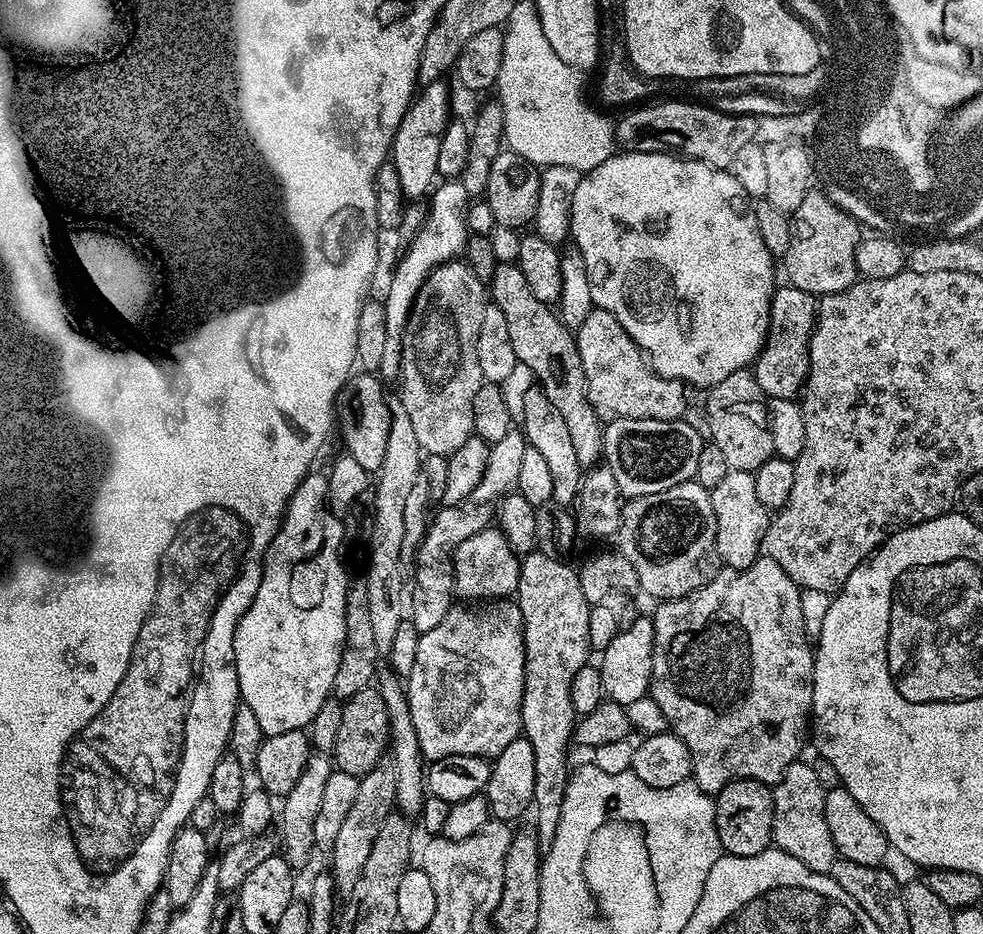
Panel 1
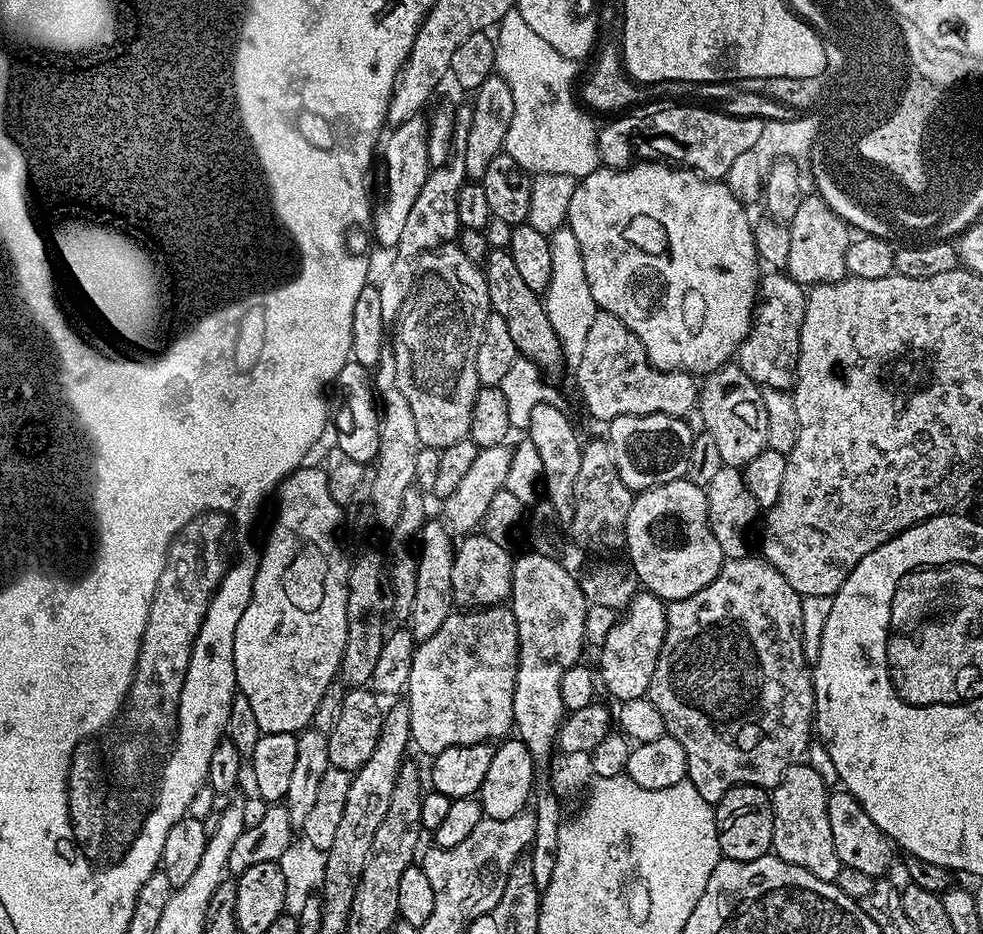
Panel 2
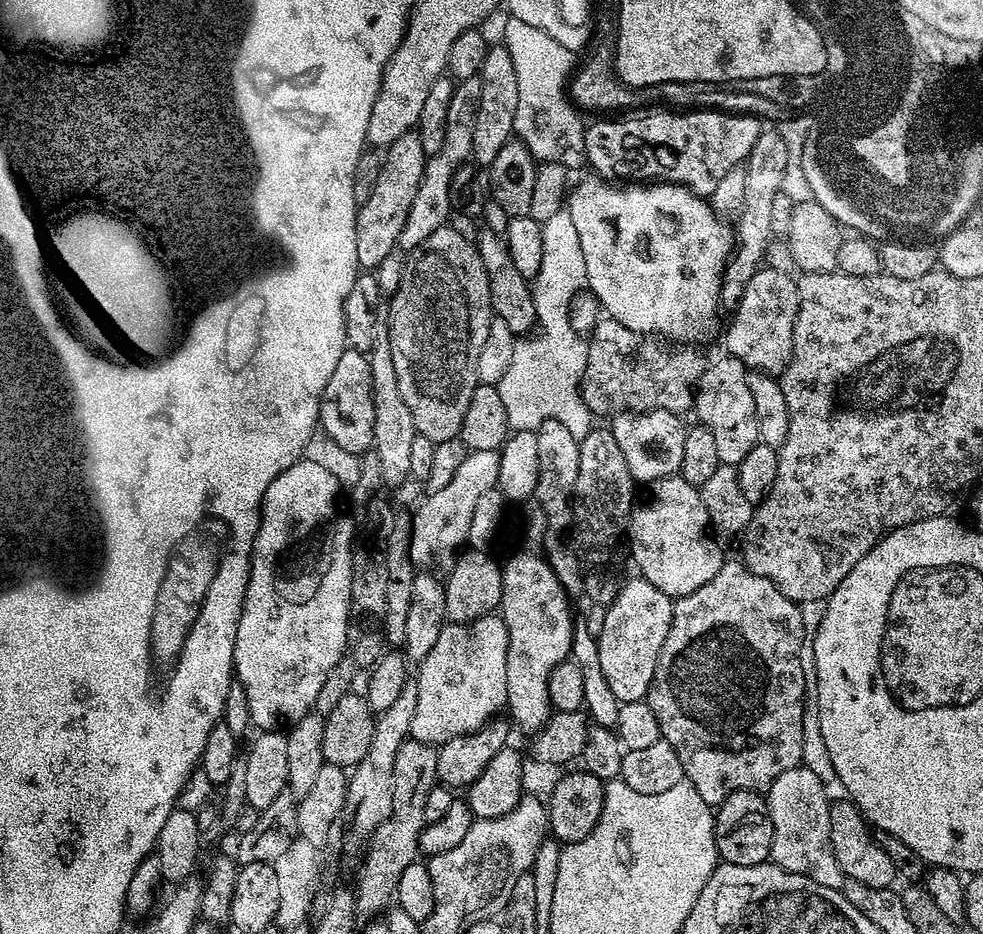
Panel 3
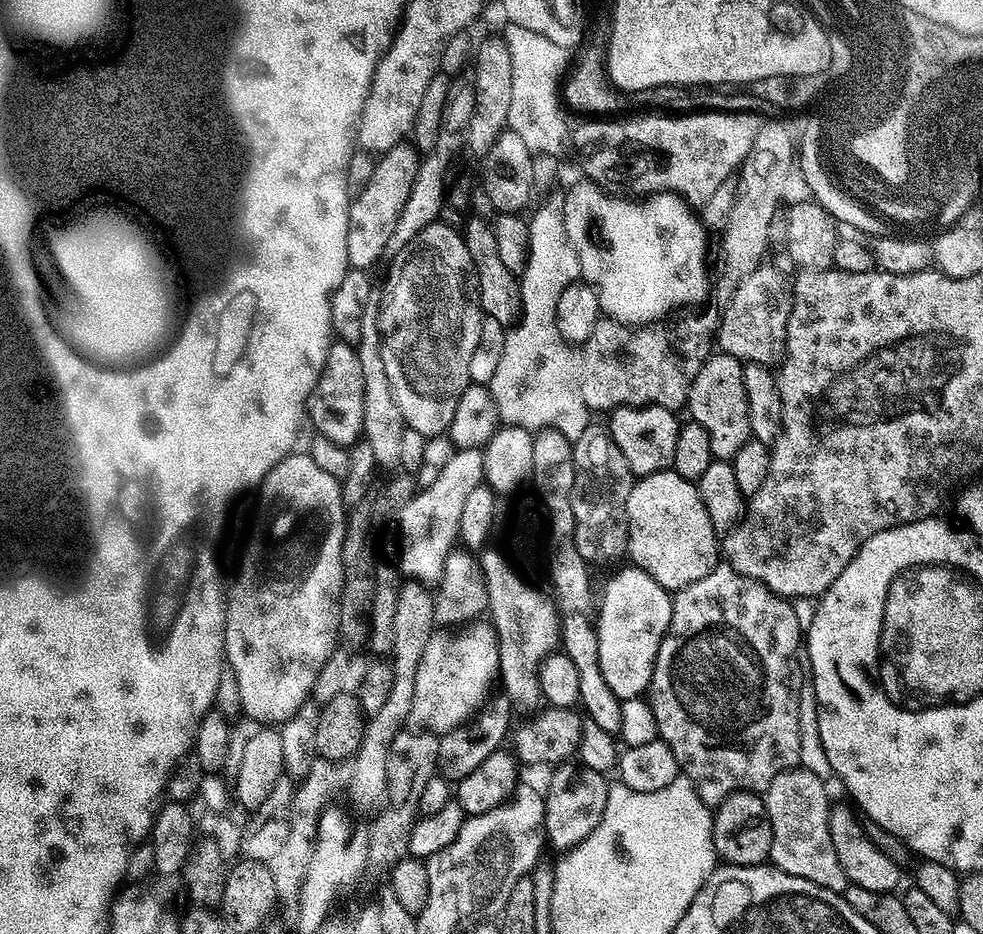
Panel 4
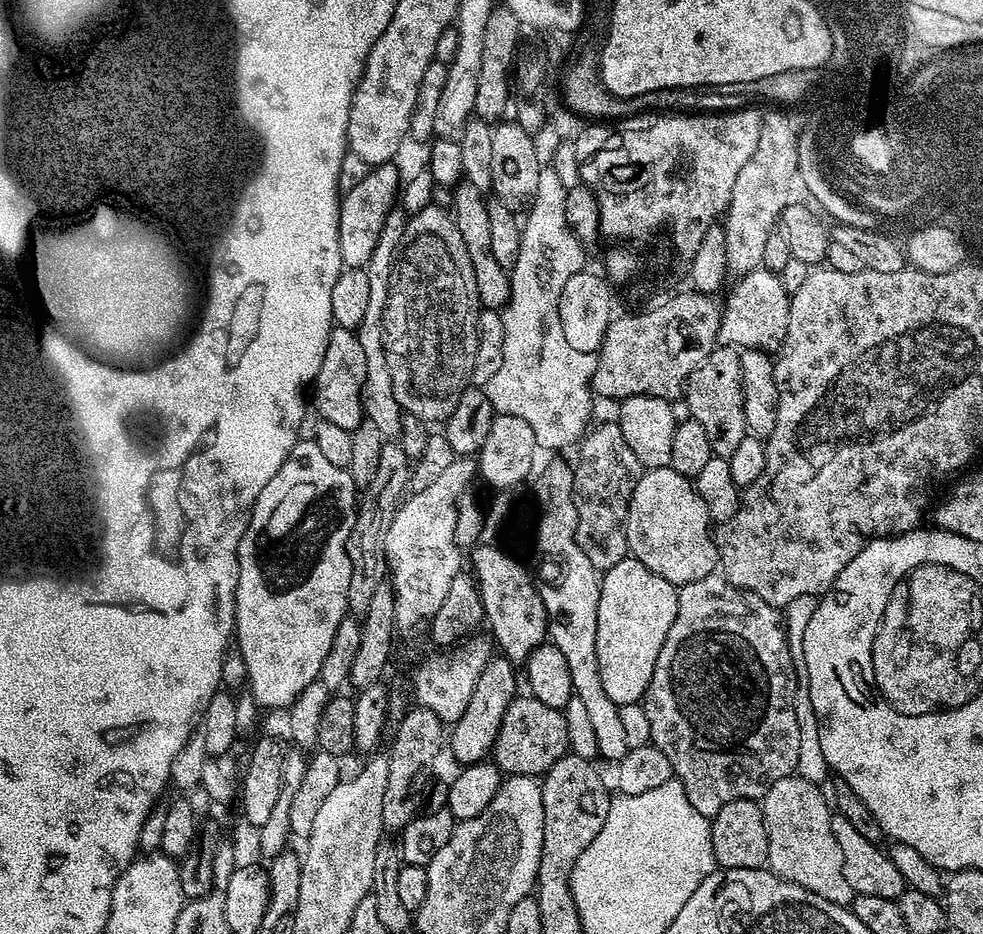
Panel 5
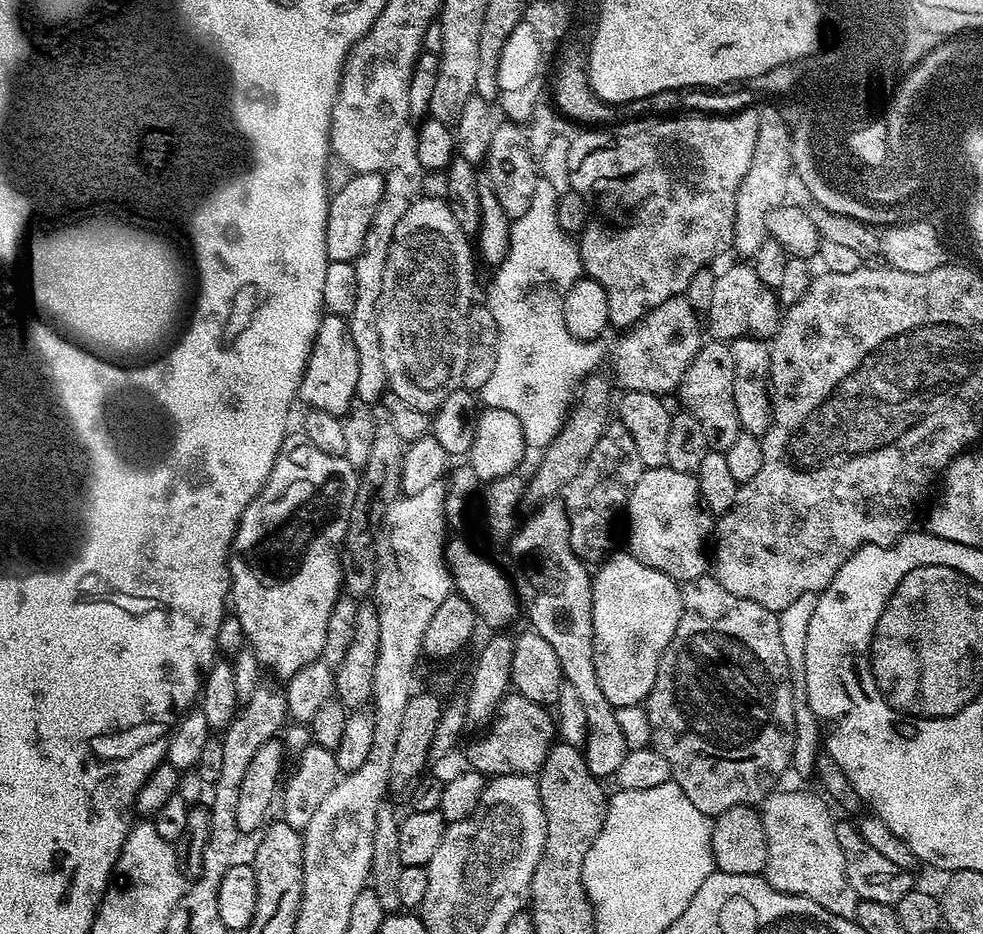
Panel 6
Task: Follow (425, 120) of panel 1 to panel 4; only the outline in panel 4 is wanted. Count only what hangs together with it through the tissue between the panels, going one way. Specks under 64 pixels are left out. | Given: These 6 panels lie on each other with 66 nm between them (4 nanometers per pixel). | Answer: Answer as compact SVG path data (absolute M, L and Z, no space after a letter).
M404 142L397 144L375 161L369 180L351 197L346 230L346 258L353 269L371 269L380 251L391 245L392 235L398 226L398 214L402 214L404 200L416 177L417 163L418 152L415 147Z

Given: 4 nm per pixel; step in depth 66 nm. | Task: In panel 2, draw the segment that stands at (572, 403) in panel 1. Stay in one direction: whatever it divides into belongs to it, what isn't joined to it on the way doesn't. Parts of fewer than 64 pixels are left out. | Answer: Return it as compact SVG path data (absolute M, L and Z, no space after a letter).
M493 247L482 264L486 286L492 303L491 311L506 318L506 327L510 329L517 353L523 359L533 360L545 373L551 374L560 368L564 360L564 348L560 345L560 336L556 333L553 317L544 308L541 293L526 286L514 258L503 247Z

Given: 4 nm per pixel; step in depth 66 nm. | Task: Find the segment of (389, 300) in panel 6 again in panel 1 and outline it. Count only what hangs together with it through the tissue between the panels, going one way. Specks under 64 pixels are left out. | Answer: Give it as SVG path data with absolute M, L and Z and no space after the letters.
M454 259L449 264L443 264L435 268L426 278L426 282L422 282L422 286L418 290L412 312L408 315L408 325L404 328L404 345L402 346L398 377L398 385L400 384L398 398L402 402L406 414L410 417L411 424L414 426L414 438L418 442L421 453L442 455L444 457L452 456L454 450L460 449L474 435L472 431L474 426L474 394L478 394L480 387L486 383L482 374L482 366L478 366L478 330L482 330L482 314L484 313L485 303L486 284L472 273L467 263L461 262L459 259Z

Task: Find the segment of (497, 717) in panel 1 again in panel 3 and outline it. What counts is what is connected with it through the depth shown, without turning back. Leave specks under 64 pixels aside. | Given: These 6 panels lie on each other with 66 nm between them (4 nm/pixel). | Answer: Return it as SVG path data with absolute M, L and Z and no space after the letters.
M489 614L470 621L469 624L445 623L438 634L438 642L430 654L418 665L414 679L418 686L418 706L414 710L411 739L421 740L433 746L445 744L452 736L465 736L478 730L497 715L496 712L508 703L506 698L506 650L508 635L504 619L498 614Z

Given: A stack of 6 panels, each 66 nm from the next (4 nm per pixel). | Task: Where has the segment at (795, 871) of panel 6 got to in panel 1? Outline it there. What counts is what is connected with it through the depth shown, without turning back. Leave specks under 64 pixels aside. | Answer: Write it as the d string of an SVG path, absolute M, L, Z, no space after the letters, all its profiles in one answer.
M797 762L791 764L782 774L782 778L772 788L772 839L775 847L786 854L798 858L802 866L810 866L810 870L831 873L834 862L838 859L834 838L830 838L830 826L826 826L826 810L824 809L825 788L818 782L818 774L811 763Z

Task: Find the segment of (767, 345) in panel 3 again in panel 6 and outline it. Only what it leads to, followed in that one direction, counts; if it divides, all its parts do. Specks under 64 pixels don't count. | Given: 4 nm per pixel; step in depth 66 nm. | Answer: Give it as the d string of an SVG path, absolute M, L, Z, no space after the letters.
M747 263L736 264L733 268L728 268L724 273L719 273L716 276L716 281L714 282L714 290L712 291L711 297L706 305L706 311L708 311L708 316L712 319L712 332L710 328L710 336L712 340L722 340L725 342L731 342L742 338L743 336L759 336L761 338L771 338L776 335L776 329L780 327L780 318L782 315L782 305L778 299L777 293L773 289L766 286L766 282L762 282L762 278L758 278L758 274L755 269L749 266Z

